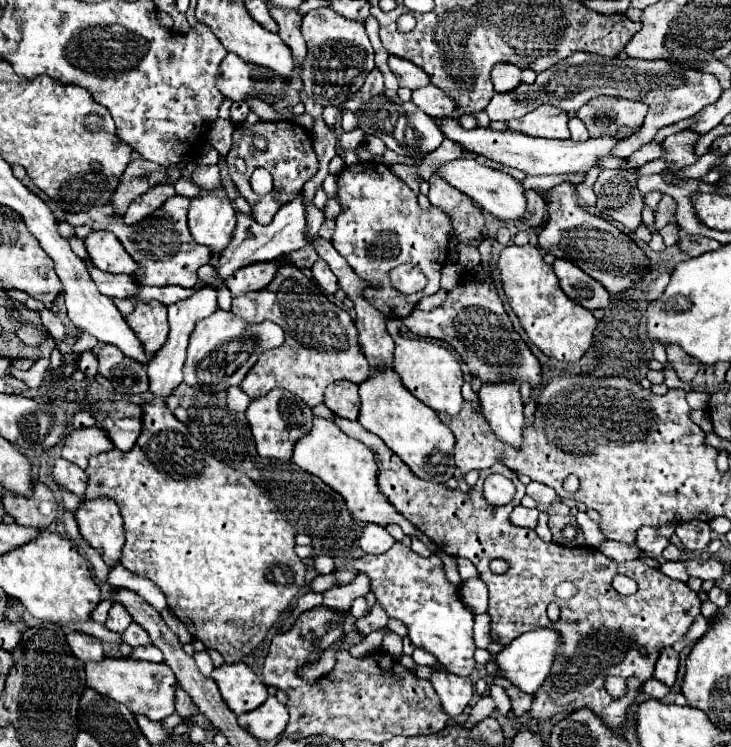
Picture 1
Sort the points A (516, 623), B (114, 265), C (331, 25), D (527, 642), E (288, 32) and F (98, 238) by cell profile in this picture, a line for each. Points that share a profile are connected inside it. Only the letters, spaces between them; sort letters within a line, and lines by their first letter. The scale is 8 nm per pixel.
A
B F
C
D
E

